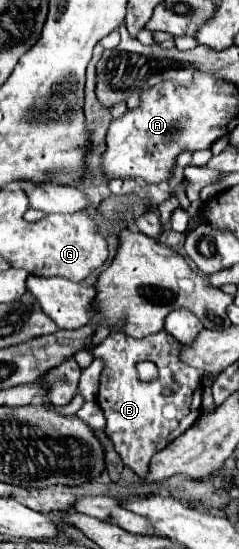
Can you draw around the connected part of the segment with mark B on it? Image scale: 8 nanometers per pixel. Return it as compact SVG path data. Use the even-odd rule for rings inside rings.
M118 324L110 336L98 344L92 354L104 358L104 368L100 374L98 404L106 416L106 434L114 442L116 452L128 468L132 468L140 478L148 474L148 464L154 452L166 448L174 440L174 432L186 432L200 416L202 400L202 378L204 372L186 366L176 352L176 338L170 334L152 334L142 339L114 340L126 338L124 324ZM150 360L158 366L158 378L154 382L142 382L136 374L136 364ZM170 386L174 394L170 398L162 396L162 390Z

